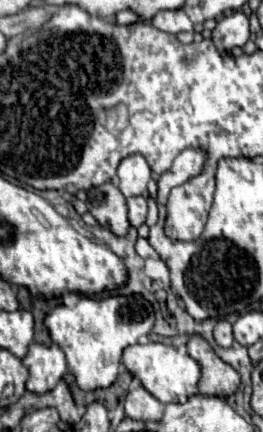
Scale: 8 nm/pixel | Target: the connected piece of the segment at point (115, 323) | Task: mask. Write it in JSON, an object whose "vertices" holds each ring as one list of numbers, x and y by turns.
{"vertices":[[110,296,110,298,82,298,74,308,58,306,44,318,46,328,50,330,50,338,54,344,58,344,64,354,70,372,76,376,76,384,82,390,96,390,96,388,108,388,120,372,120,356,126,346,132,346,138,342,140,336,146,336,154,326,154,308,148,300,142,296]]}

